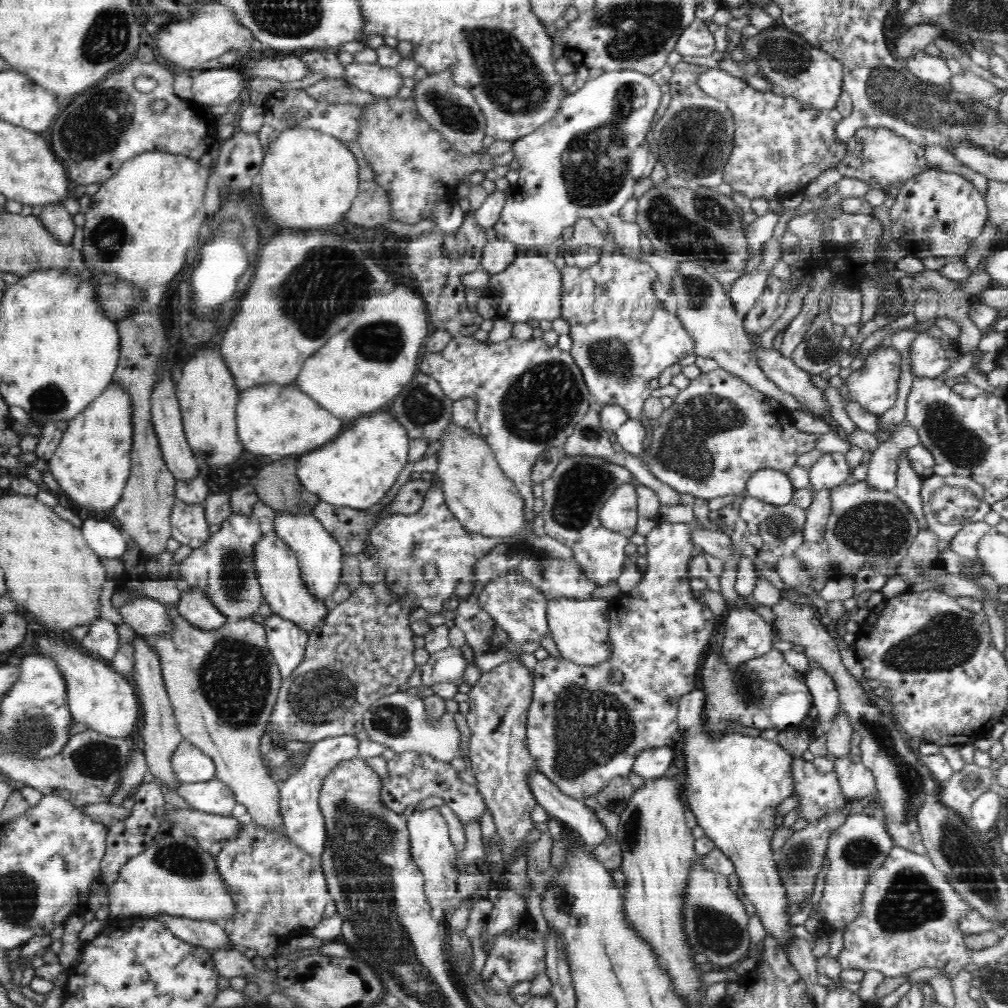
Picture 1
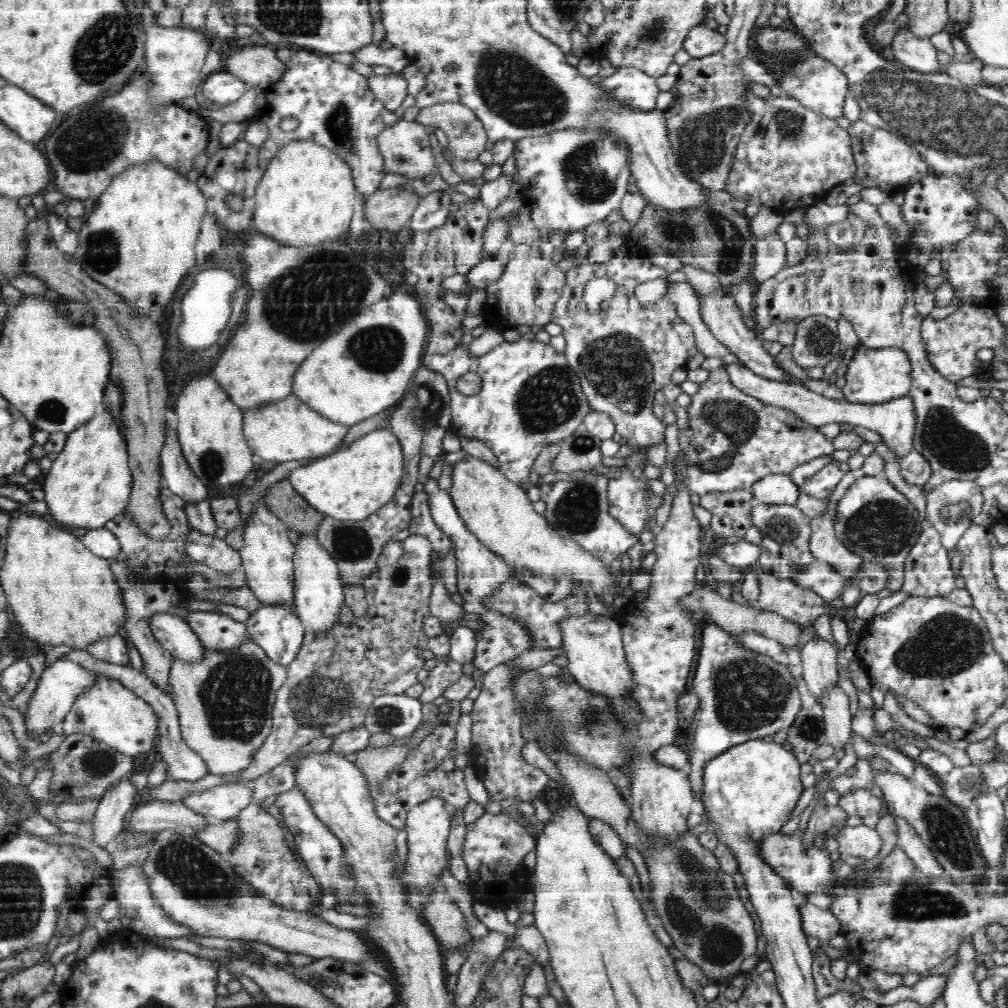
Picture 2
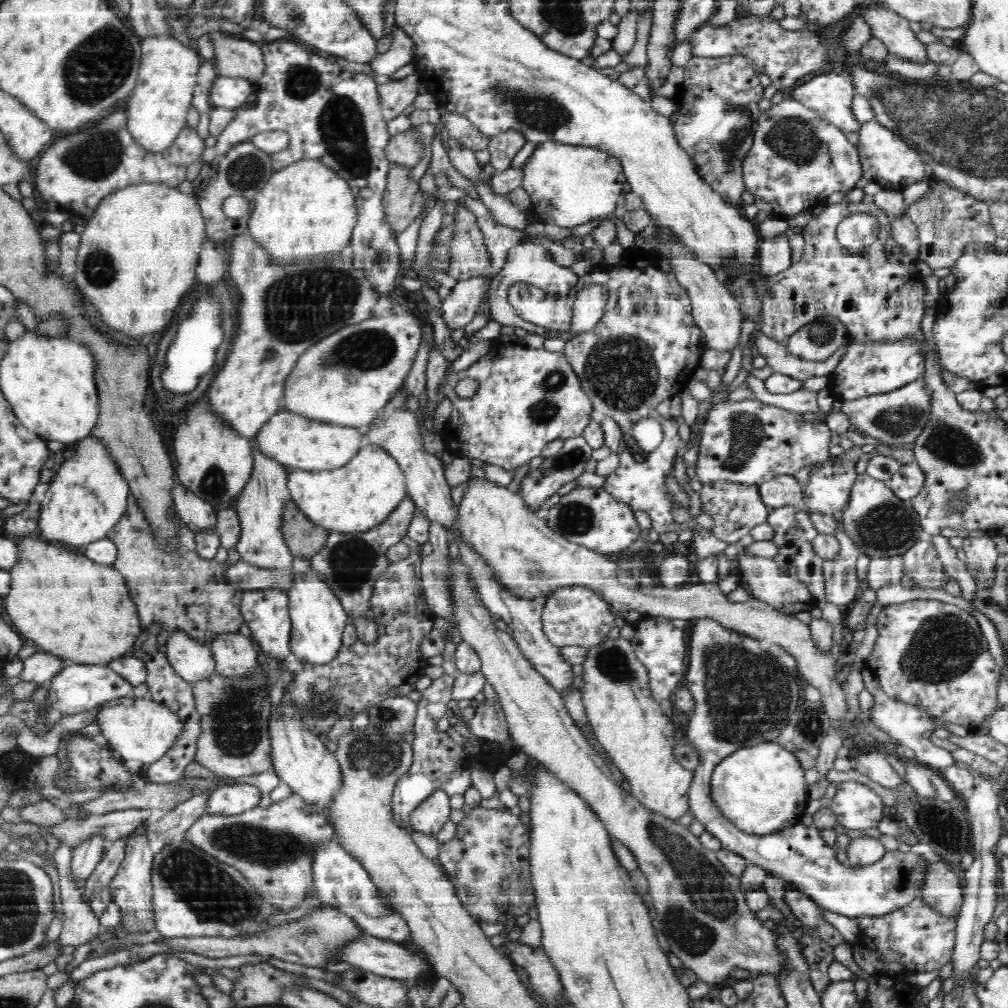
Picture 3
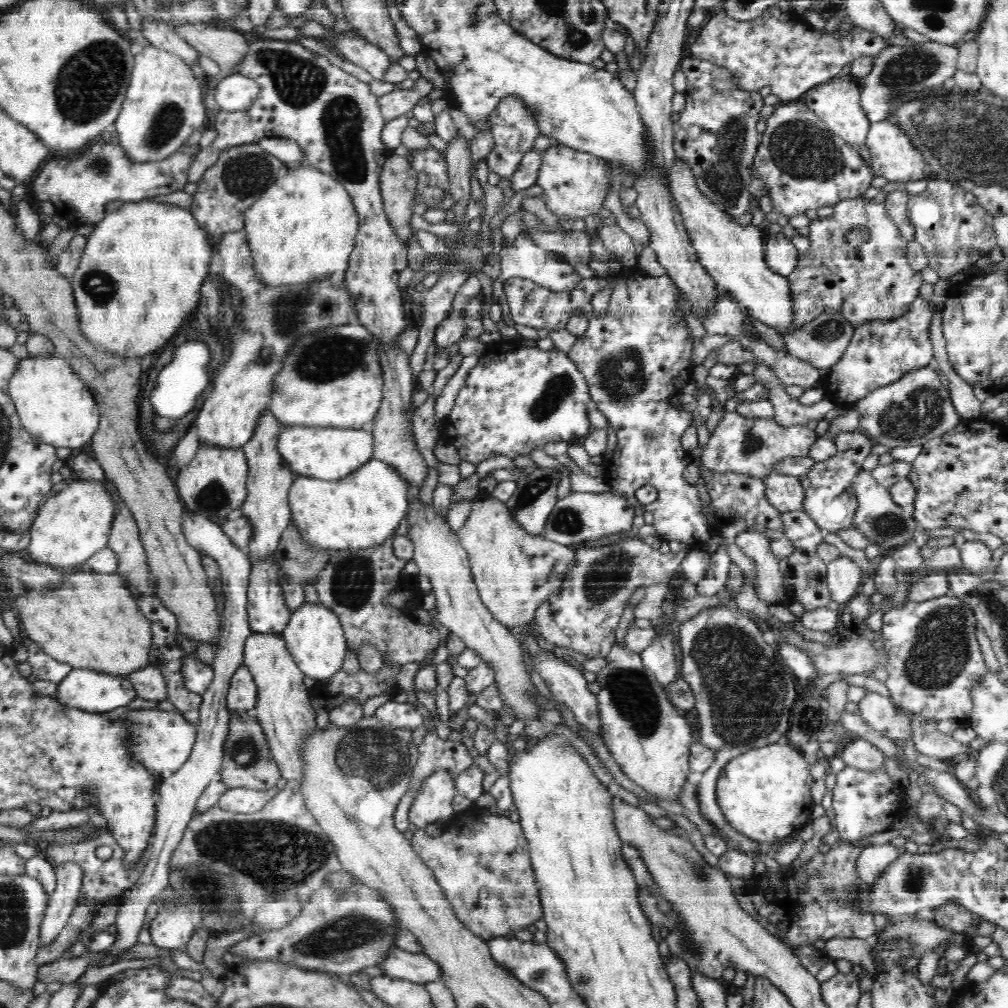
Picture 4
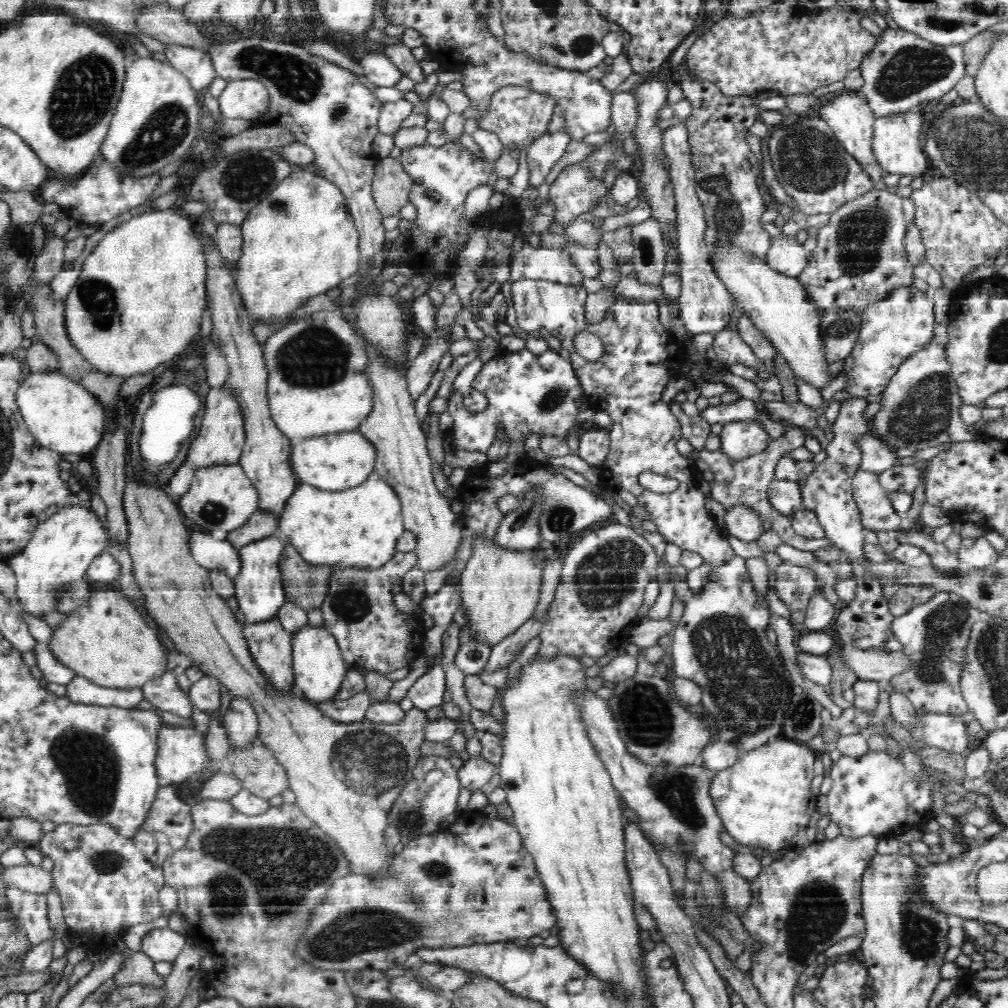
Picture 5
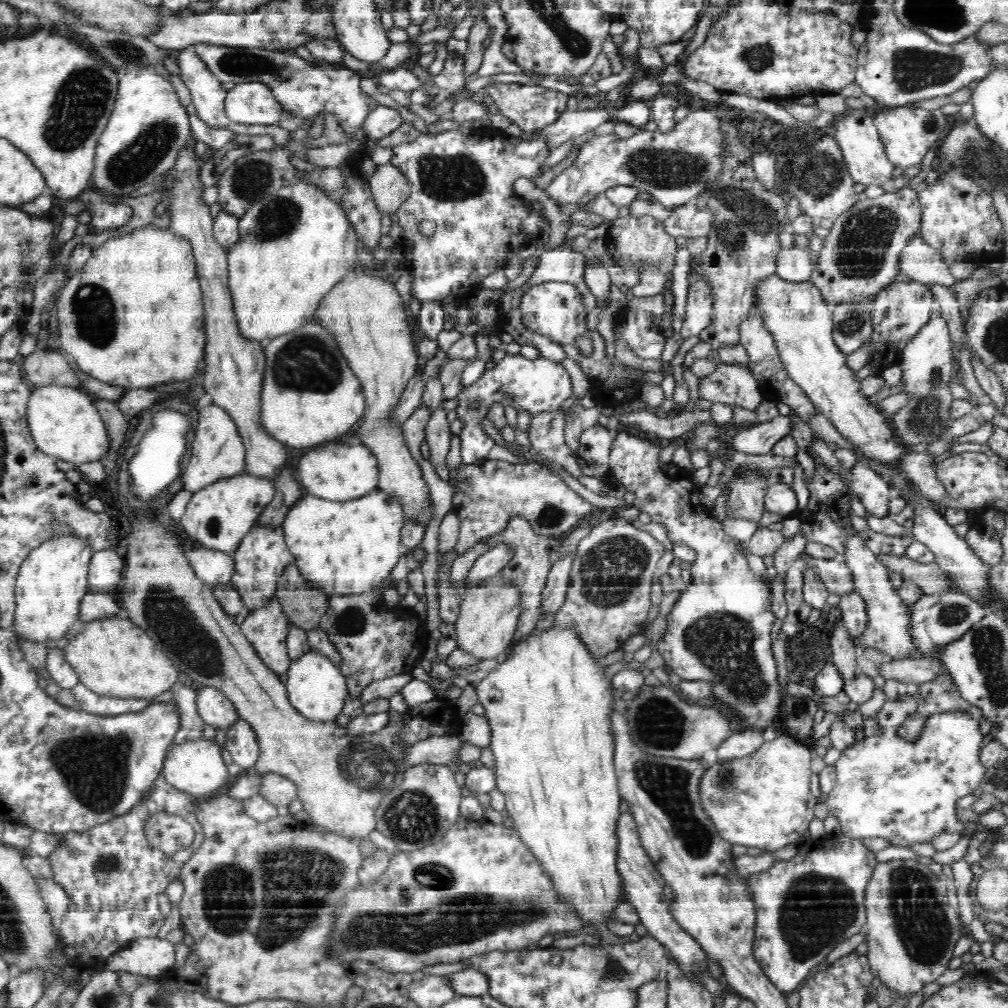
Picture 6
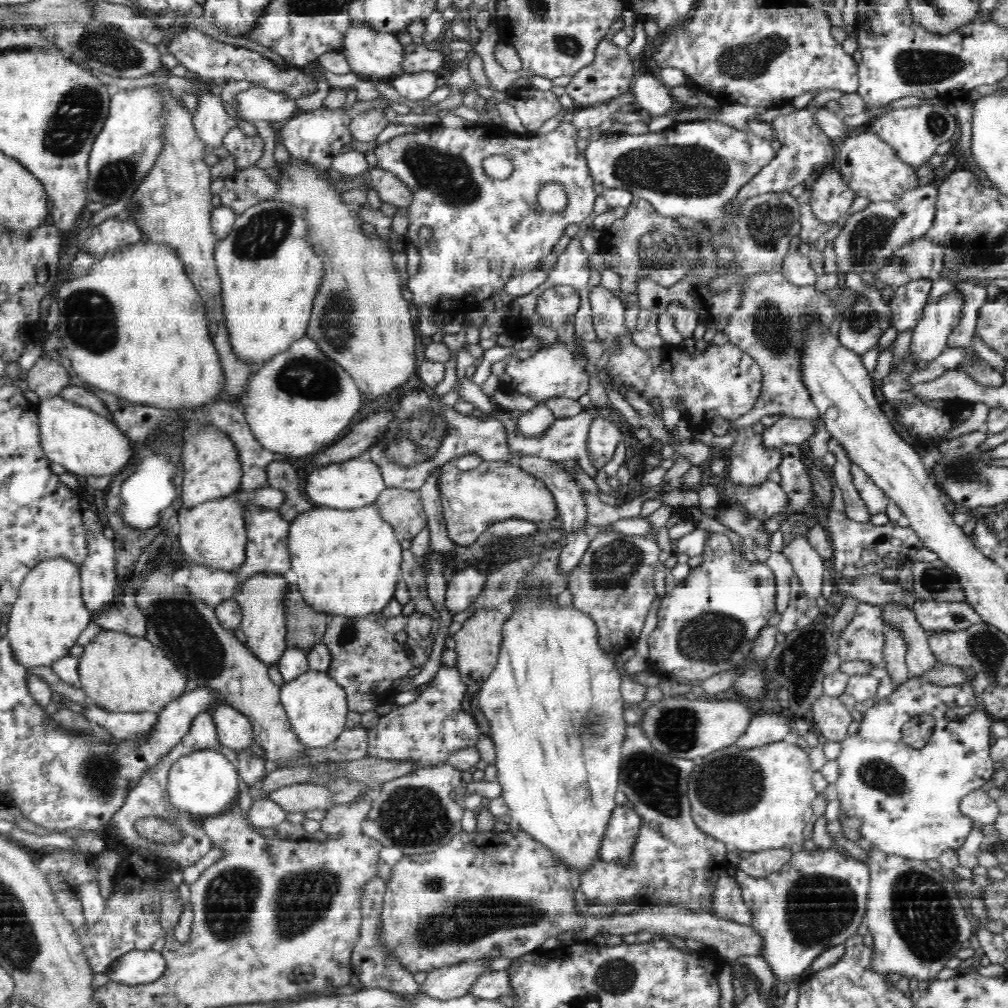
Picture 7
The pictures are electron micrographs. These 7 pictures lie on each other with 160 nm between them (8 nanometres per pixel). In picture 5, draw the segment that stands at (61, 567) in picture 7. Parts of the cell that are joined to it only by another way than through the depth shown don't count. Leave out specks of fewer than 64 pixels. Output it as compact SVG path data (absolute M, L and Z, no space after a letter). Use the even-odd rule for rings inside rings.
M74 502L53 507L48 517L38 522L33 535L20 553L8 562L17 578L17 593L24 609L41 618L41 614L54 609L52 598L58 586L66 580L86 579L87 568L102 552L109 548L110 539L106 523L87 502Z

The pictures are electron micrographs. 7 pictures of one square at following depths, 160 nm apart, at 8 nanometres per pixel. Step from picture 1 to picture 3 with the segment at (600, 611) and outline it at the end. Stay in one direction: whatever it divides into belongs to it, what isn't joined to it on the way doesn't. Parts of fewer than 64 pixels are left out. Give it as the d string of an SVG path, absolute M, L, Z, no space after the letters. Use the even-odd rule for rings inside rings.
M607 634L600 638L598 644L586 647L586 654L582 660L582 686L581 698L585 705L585 712L591 728L608 753L613 764L626 776L626 781L630 784L628 792L640 805L655 814L664 816L674 822L680 820L682 816L688 814L689 799L688 792L692 783L693 772L677 764L672 753L673 725L668 724L666 717L662 715L660 707L656 707L656 702L650 695L650 685L648 685L648 673L646 667L636 659L630 641L622 636L610 638Z

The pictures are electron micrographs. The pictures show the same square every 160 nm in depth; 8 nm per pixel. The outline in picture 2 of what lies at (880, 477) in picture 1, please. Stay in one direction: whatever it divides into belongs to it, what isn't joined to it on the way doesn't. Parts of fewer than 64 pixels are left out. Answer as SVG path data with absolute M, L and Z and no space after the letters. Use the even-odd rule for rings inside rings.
M723 360L723 369L729 374L730 380L744 392L759 398L766 404L775 404L790 410L797 418L808 422L816 427L828 422L842 424L845 428L851 425L859 425L873 432L878 433L883 442L889 447L889 450L895 453L901 461L908 452L914 449L916 416L914 407L912 407L912 398L902 396L892 402L876 406L866 406L861 404L849 403L844 401L830 400L813 390L804 386L802 382L782 383L770 380L756 374L753 370L748 369L742 362L728 362Z

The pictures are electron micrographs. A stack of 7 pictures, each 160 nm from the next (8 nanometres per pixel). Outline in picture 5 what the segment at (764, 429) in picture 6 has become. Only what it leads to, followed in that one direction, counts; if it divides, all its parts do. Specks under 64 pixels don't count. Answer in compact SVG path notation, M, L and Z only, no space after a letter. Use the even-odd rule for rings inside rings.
M752 420L733 421L723 426L718 451L732 463L739 463L749 456L764 452L772 440L770 434Z

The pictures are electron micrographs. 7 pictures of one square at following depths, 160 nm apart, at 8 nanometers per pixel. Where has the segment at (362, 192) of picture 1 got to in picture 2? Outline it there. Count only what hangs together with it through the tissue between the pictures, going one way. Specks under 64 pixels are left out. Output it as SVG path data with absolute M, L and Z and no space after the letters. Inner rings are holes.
M376 189L370 194L362 195L363 217L372 228L385 234L385 231L396 232L412 216L420 198L410 191L398 189Z

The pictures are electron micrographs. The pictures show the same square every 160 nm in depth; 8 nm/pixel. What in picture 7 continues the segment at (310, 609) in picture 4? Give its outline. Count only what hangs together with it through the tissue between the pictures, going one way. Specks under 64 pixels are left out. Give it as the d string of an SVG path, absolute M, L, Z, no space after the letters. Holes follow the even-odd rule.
M305 669L292 680L284 681L280 698L291 726L295 728L299 739L308 746L325 747L333 743L345 728L346 713L349 711L347 692L328 671Z

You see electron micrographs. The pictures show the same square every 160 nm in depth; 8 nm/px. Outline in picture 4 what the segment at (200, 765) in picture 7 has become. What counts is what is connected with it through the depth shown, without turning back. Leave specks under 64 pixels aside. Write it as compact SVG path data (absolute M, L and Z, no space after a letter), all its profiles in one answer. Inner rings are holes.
M158 708L130 709L120 716L120 721L124 723L124 743L130 757L154 776L165 771L174 773L183 766L191 754L197 736L197 727L188 722L178 711Z

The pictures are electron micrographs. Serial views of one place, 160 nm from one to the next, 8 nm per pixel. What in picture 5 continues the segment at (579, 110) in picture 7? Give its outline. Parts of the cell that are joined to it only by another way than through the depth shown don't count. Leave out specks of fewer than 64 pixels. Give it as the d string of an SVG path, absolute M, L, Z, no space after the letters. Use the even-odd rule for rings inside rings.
M564 130L554 135L546 132L532 142L525 153L525 160L530 170L528 186L538 188L546 182L550 169L562 158L569 142L570 137Z

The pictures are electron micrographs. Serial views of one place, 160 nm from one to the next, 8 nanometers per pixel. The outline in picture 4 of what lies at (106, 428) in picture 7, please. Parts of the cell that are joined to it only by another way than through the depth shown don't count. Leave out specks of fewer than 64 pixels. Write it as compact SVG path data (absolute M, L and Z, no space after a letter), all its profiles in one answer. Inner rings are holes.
M29 353L27 358L18 360L8 380L8 392L25 430L55 447L63 446L77 452L90 442L99 426L100 412L95 398L72 368L71 360L60 353Z

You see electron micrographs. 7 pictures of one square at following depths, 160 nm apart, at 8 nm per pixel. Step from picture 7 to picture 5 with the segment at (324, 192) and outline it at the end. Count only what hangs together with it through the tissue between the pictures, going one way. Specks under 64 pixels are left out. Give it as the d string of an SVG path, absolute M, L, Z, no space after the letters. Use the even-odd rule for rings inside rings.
M368 344L368 351L370 351L371 357L369 372L371 372L371 381L374 383L374 406L371 416L368 416L364 424L360 424L358 430L368 437L368 440L371 440L377 448L375 469L396 489L401 500L404 530L412 533L416 539L416 546L413 550L413 554L417 558L416 567L425 574L436 572L436 570L444 570L452 562L456 562L458 550L460 550L463 542L463 532L457 527L458 520L450 509L450 501L440 497L438 489L434 485L434 476L432 475L434 461L427 447L426 434L423 432L420 422L418 422L417 399L408 390L406 376L398 373L396 369L382 367L384 361L370 347L370 344Z

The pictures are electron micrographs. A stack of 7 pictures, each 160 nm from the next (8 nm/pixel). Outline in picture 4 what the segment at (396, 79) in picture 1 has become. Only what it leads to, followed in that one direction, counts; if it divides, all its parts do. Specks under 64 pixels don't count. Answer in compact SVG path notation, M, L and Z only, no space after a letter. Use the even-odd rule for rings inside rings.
M423 77L416 80L412 88L395 88L388 94L379 96L378 104L380 105L381 115L386 122L405 115L409 110L413 110L414 106L420 102L420 98L424 98L432 90L433 85Z

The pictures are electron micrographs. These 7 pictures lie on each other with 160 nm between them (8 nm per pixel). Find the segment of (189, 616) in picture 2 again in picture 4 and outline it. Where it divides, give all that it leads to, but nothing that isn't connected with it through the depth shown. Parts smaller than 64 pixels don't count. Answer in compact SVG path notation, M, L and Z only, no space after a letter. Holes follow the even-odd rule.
M240 664L228 680L227 708L231 710L254 710L258 696L258 685L245 664Z

